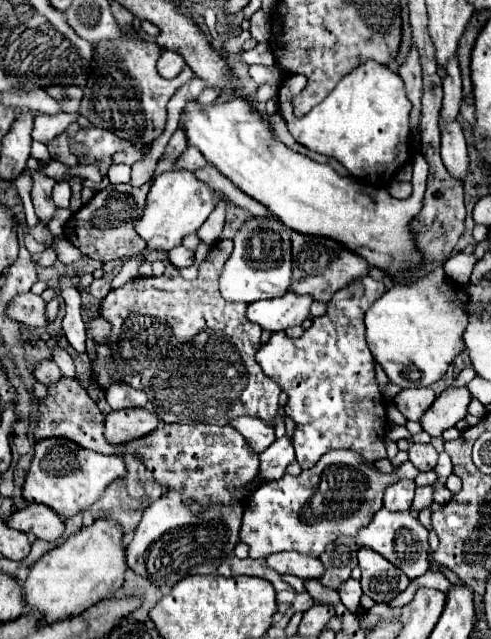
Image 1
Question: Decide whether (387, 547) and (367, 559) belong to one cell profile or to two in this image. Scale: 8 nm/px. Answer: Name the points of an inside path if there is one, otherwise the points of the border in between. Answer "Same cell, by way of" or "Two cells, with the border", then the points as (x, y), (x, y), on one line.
Two cells, with the border (357, 550), (363, 548), (373, 549), (376, 553), (382, 555), (384, 559), (390, 561), (392, 565), (401, 569), (408, 576), (408, 579), (411, 580)

